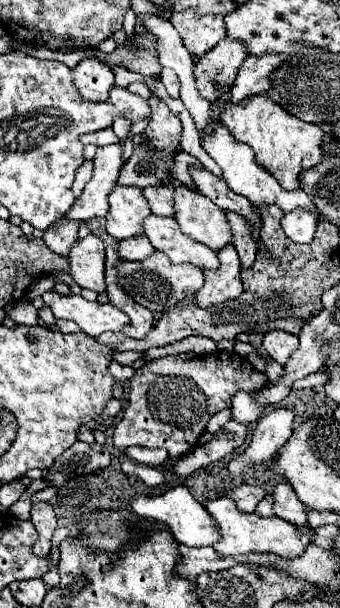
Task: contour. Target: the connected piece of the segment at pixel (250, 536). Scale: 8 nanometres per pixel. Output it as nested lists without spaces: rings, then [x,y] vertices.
[[[229,496],[211,500],[205,504],[205,508],[209,510],[209,514],[217,520],[221,528],[221,540],[215,544],[215,550],[223,556],[239,556],[239,554],[249,554],[249,552],[273,552],[285,558],[297,558],[313,542],[313,530],[309,526],[297,528],[289,524],[287,520],[281,520],[279,516],[259,518],[255,514],[245,514],[237,508],[235,500]]]

